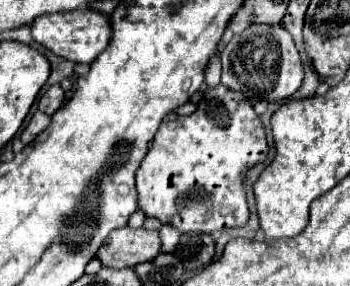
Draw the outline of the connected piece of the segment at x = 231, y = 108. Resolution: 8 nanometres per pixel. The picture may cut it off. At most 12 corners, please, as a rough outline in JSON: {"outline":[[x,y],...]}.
{"outline":[[209,87],[161,123],[139,209],[181,233],[245,225],[267,159],[251,101]]}

